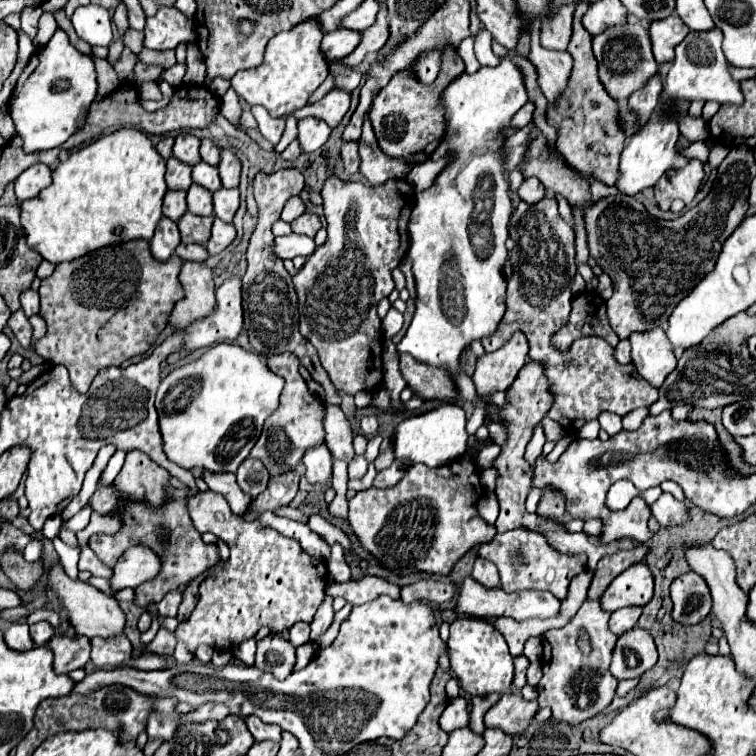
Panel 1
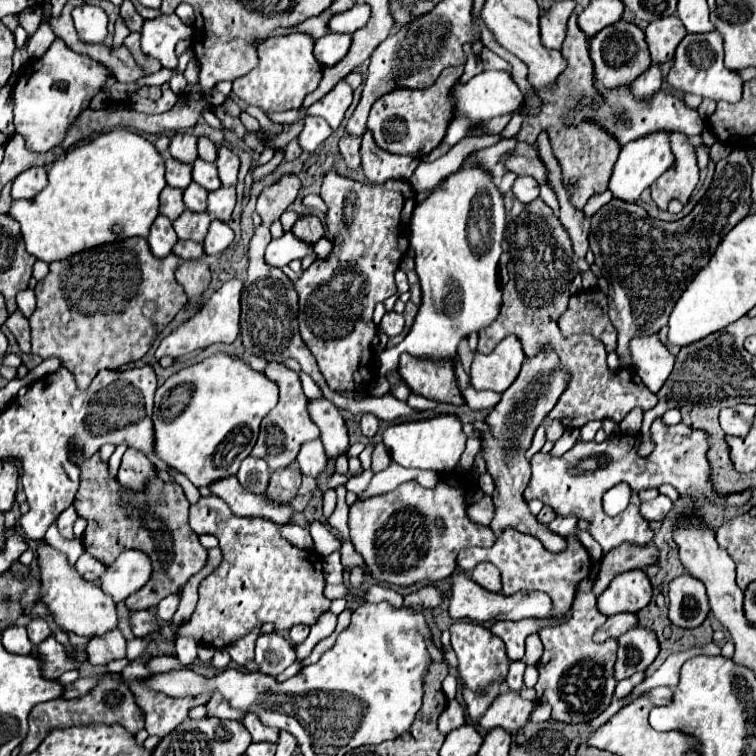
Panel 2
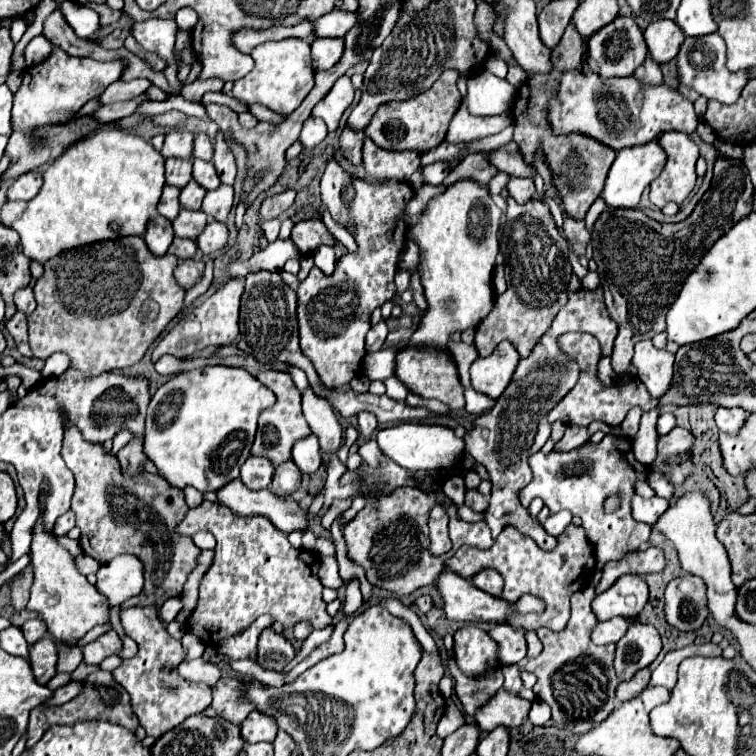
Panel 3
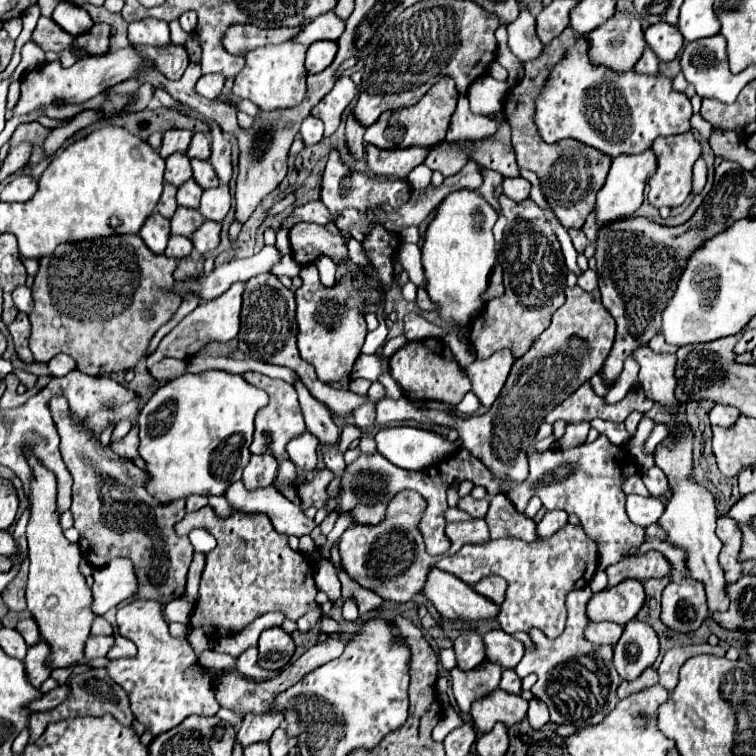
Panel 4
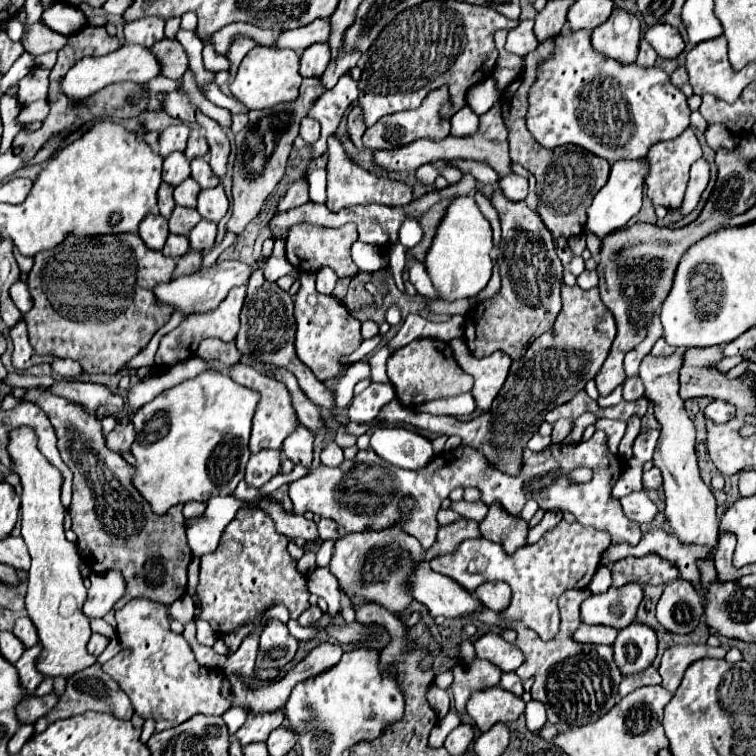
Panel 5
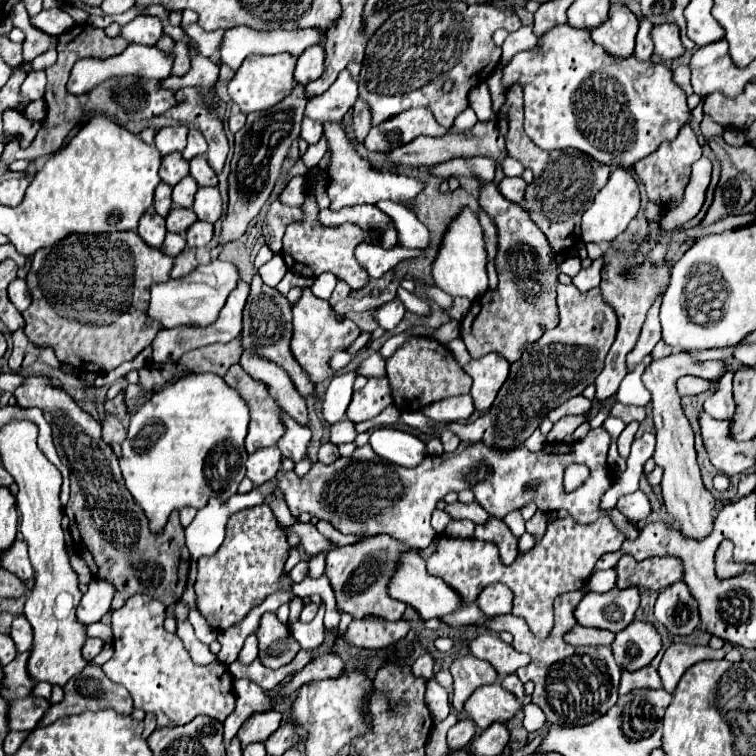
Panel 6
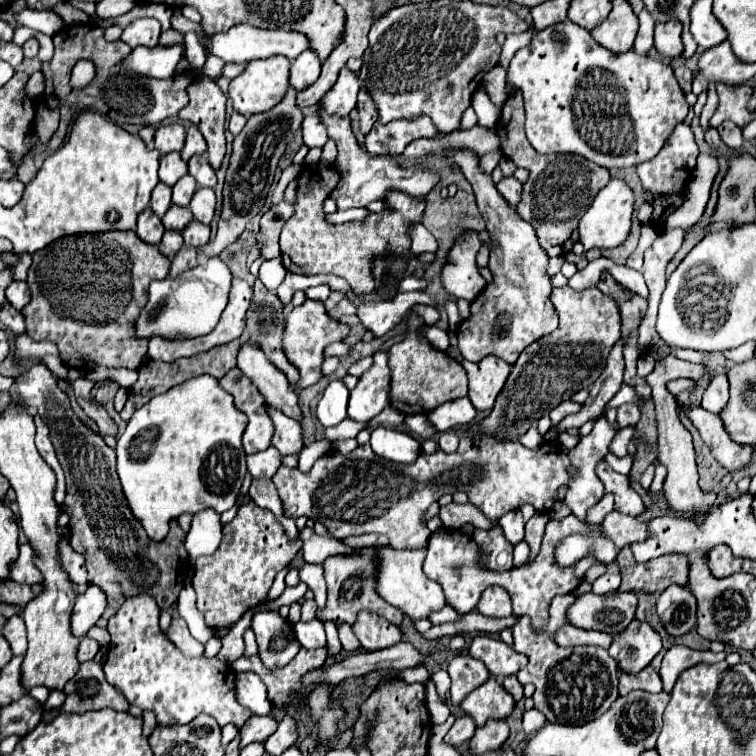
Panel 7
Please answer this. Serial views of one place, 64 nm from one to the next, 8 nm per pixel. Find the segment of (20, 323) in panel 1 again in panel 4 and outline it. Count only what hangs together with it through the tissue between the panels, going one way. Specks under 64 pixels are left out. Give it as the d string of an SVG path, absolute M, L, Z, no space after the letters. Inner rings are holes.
M18 314L16 320L8 326L10 334L12 334L12 340L14 340L14 346L16 346L16 354L24 360L24 362L32 362L32 352L28 348L28 336L30 336L30 322L28 322L28 316L26 314Z

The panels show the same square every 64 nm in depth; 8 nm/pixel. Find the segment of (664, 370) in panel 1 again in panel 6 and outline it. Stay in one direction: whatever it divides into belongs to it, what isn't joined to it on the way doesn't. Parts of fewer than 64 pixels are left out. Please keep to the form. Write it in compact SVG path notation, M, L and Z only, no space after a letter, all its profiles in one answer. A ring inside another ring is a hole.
M686 350L674 352L668 358L662 360L652 360L644 374L642 382L652 394L652 406L654 406L654 424L656 424L656 452L654 452L654 462L664 470L662 476L662 496L664 496L664 506L672 520L676 522L678 530L682 536L692 538L692 540L704 540L706 536L712 534L714 528L714 496L712 492L704 486L700 468L696 462L696 450L694 450L694 432L692 426L682 412L680 406L680 394L676 390L676 380L684 374L698 374L704 378L720 378L728 370L728 364L722 360L708 360L704 364L698 364L692 360L692 356Z

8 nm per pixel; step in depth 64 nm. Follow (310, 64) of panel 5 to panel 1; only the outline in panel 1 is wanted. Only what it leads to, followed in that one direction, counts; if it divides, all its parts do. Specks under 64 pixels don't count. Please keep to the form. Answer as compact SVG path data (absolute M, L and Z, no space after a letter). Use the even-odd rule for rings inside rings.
M338 28L324 36L322 48L328 60L334 60L334 58L346 58L348 54L352 54L358 44L360 44L360 32L350 28Z

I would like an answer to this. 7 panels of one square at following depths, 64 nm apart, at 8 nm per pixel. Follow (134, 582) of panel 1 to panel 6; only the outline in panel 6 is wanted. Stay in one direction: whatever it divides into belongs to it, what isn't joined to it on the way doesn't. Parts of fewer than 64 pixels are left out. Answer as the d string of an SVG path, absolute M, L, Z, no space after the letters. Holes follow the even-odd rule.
M92 578L88 584L88 592L82 596L82 602L76 610L78 620L82 624L98 622L110 610L114 594L116 594L116 586L112 582Z

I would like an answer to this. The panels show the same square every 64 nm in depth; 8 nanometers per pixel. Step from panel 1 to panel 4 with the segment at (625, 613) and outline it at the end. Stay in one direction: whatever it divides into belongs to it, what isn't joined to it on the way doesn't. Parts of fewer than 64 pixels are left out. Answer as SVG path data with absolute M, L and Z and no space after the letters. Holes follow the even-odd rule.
M590 622L588 628L586 628L586 636L588 636L590 642L594 642L598 646L600 644L614 646L620 640L622 630L624 630L624 626L620 626L616 622L598 622L598 624Z

